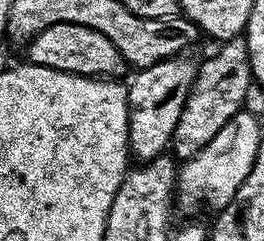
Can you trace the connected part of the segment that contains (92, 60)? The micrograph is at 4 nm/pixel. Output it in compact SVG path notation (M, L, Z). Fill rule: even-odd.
M53 23L45 27L30 41L26 42L26 60L33 65L49 67L53 71L76 73L82 77L97 77L100 79L122 78L125 62L121 51L109 43L109 38L101 35L101 31L93 31L93 27L85 27L77 23Z

